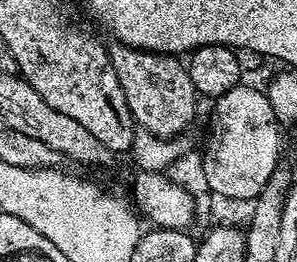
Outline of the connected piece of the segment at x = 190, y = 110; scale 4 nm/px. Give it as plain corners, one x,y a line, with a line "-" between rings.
122,42
109,47
110,63
124,88
124,100
132,112
135,123
145,133
171,140
182,136
198,110
200,95
192,84
192,76
181,57
157,54
151,50
137,50

